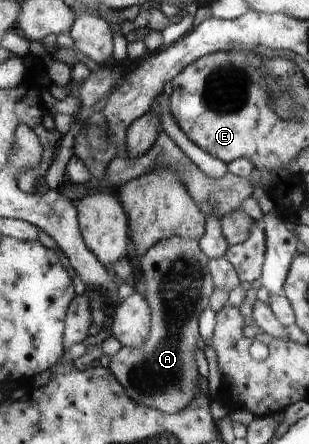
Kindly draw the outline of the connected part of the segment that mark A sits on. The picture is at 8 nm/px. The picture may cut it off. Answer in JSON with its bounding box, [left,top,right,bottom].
[109,236,214,414]

